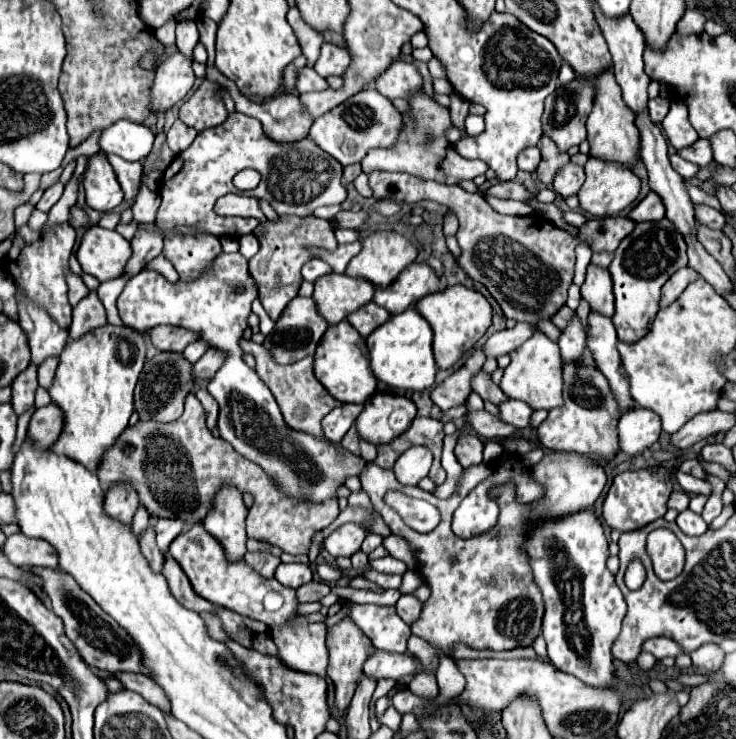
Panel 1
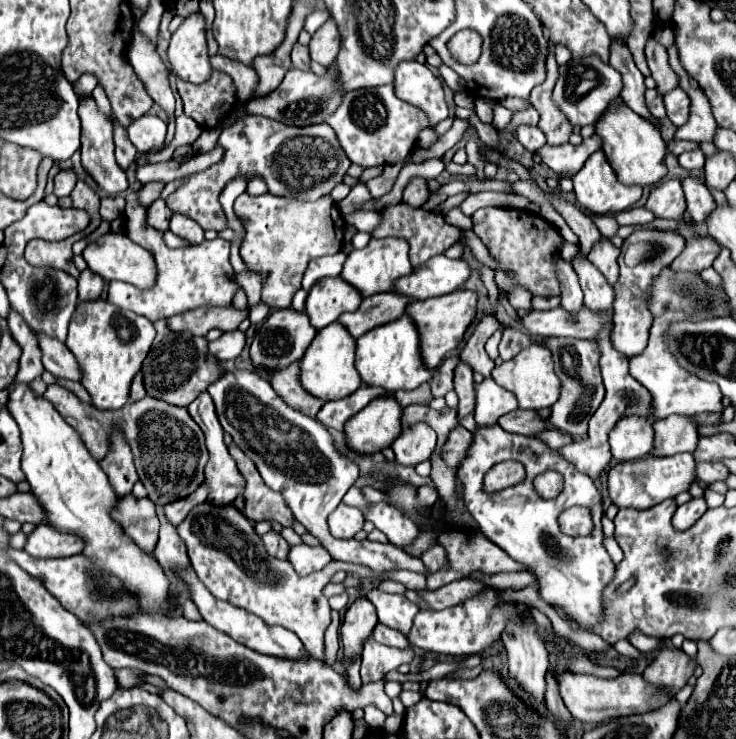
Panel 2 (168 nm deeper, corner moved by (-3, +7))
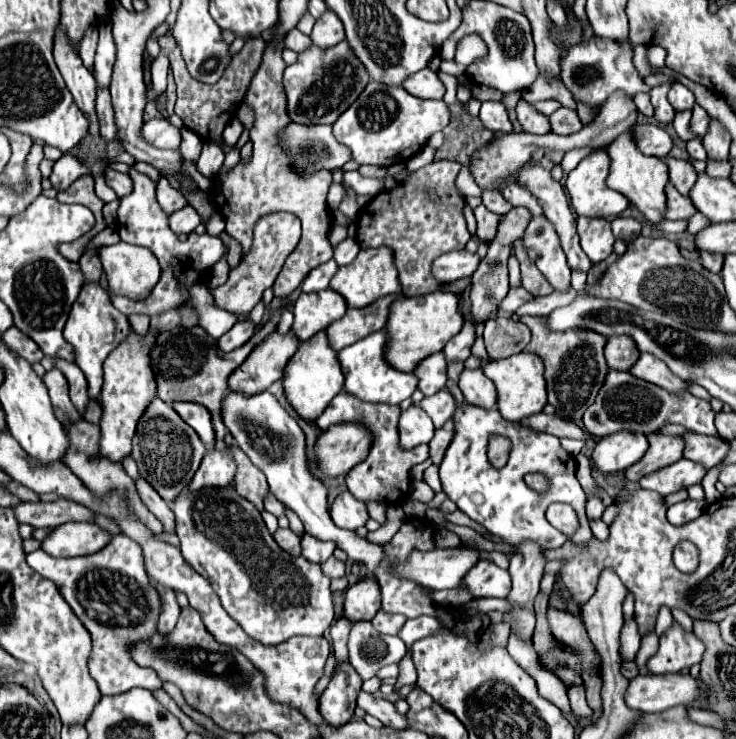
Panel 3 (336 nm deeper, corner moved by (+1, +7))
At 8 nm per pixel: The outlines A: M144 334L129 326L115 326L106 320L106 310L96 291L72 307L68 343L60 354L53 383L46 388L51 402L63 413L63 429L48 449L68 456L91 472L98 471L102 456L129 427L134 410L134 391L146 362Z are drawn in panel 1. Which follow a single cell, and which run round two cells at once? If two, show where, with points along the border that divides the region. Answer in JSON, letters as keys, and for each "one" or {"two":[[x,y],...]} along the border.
{"A":{"two":[[107,323],[94,327],[78,339],[68,343]]}}

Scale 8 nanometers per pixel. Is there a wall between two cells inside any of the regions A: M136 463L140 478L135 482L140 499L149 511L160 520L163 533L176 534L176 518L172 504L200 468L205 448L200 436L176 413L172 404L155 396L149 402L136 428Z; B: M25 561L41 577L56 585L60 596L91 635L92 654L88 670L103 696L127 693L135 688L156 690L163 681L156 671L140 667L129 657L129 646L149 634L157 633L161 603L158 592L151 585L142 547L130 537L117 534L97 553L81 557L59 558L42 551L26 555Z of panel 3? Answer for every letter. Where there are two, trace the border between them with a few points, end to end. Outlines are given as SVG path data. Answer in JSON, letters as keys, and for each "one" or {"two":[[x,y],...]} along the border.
{"A":{"two":[[140,478],[143,478],[171,505]]},"B":"one"}

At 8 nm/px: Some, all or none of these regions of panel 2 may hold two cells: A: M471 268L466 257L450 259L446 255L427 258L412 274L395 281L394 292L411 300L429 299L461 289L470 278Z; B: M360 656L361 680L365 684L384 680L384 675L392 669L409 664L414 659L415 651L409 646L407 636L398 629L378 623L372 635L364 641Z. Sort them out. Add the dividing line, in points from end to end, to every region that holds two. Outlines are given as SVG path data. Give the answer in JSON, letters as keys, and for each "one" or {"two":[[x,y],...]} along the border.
{"A":"one","B":{"two":[[371,635],[375,640],[390,647],[406,648],[408,645]]}}

